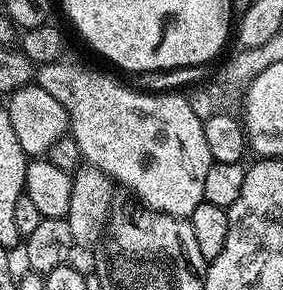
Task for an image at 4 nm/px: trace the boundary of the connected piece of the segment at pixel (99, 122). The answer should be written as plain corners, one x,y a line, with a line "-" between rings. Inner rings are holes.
64,61
41,65
34,82
66,108
70,136
78,144
81,159
89,167
101,170
117,187
125,186
140,201
141,207
191,219
194,208
204,201
206,172
210,172
213,161
206,145
204,119
194,116
187,97
180,92
151,93
131,85
123,86
100,70

